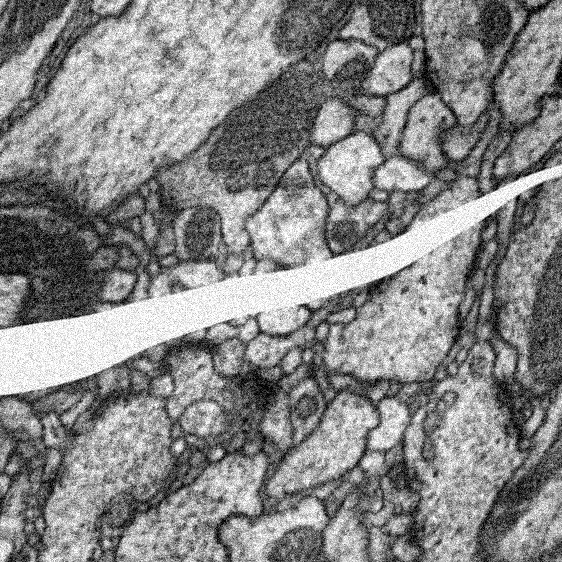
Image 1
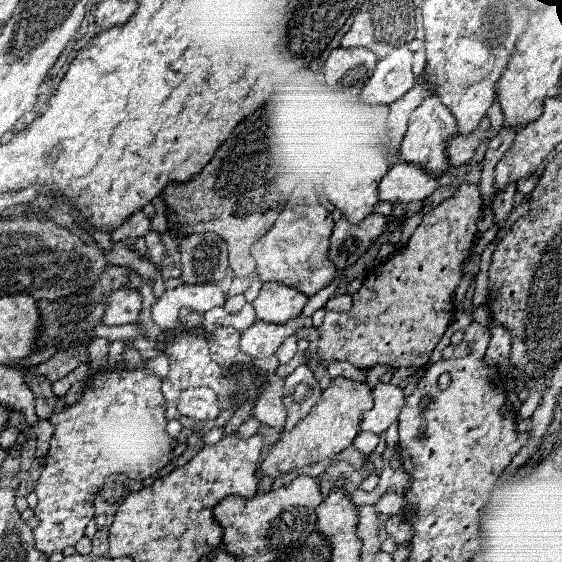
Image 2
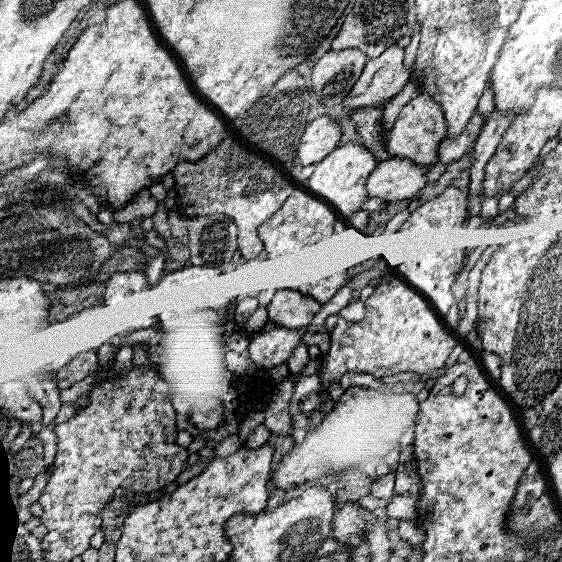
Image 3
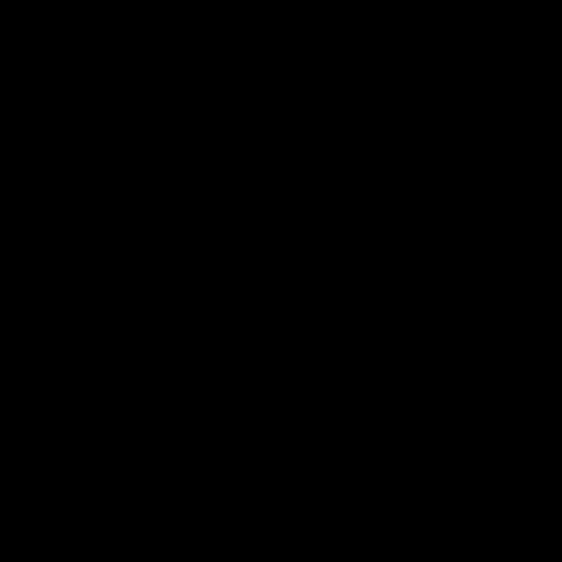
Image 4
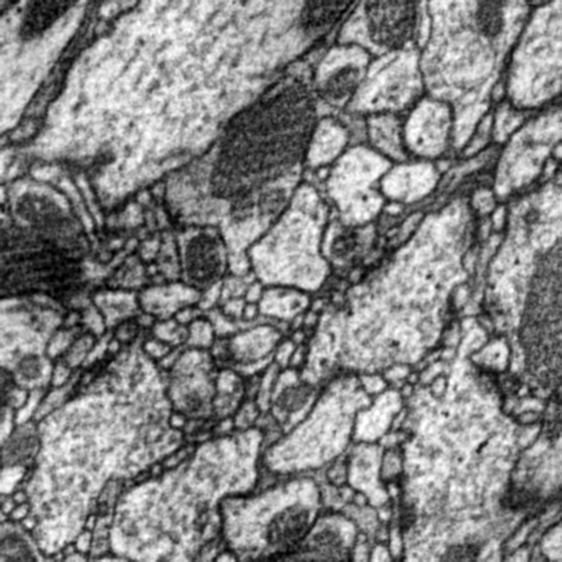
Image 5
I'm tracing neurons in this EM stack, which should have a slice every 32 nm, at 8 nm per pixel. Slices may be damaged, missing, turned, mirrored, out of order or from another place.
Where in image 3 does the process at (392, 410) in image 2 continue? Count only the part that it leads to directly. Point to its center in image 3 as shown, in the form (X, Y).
(403, 407)

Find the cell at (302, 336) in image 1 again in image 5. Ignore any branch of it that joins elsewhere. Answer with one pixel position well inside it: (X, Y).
(251, 346)

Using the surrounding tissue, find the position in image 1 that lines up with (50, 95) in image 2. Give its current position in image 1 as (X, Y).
(47, 83)

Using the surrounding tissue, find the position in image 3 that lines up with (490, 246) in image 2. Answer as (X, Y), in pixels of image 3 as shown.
(480, 264)

